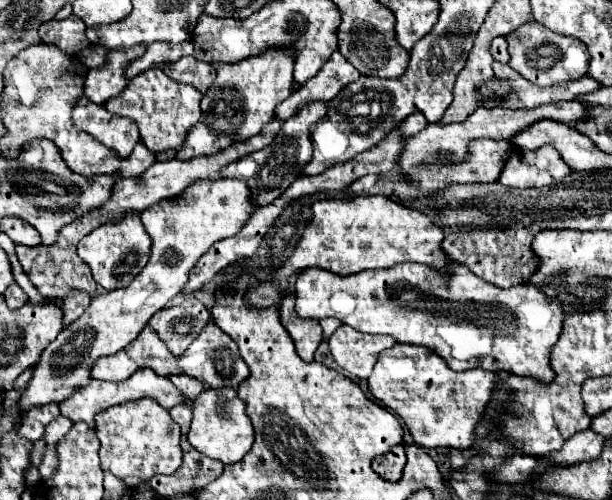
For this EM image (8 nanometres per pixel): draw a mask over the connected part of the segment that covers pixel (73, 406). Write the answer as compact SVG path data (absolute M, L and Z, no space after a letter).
M144 367L144 369L138 369L132 377L128 377L126 381L120 381L120 383L110 383L110 381L100 381L100 379L92 379L88 383L88 387L82 387L80 391L72 393L64 403L60 403L60 413L70 419L72 423L80 423L84 421L88 427L94 427L94 417L112 407L112 405L120 405L120 403L126 403L126 401L134 401L134 399L142 399L142 397L150 397L150 399L156 399L164 409L170 409L174 407L174 403L182 403L184 397L178 393L178 389L170 383L168 377L160 377L156 375L152 369Z

